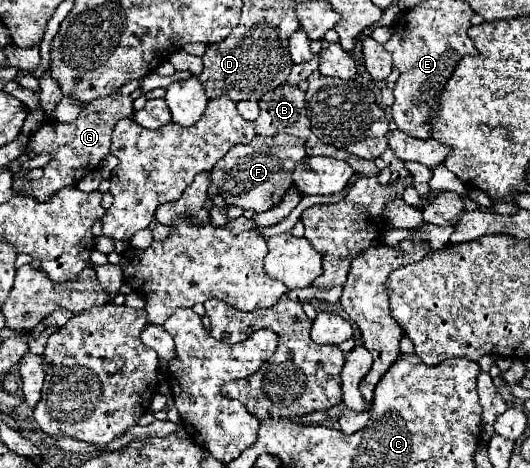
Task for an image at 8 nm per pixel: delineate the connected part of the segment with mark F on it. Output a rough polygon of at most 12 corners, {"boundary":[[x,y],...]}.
{"boundary":[[255,136],[211,170],[209,200],[277,206],[305,140]]}

